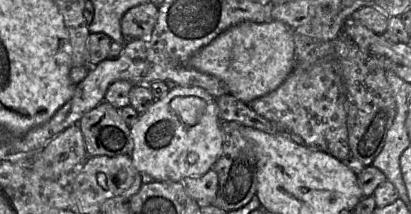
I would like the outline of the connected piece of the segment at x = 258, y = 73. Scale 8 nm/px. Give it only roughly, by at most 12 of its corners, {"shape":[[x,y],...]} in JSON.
{"shape":[[245,21],[190,58],[247,103],[293,72],[294,31]]}

